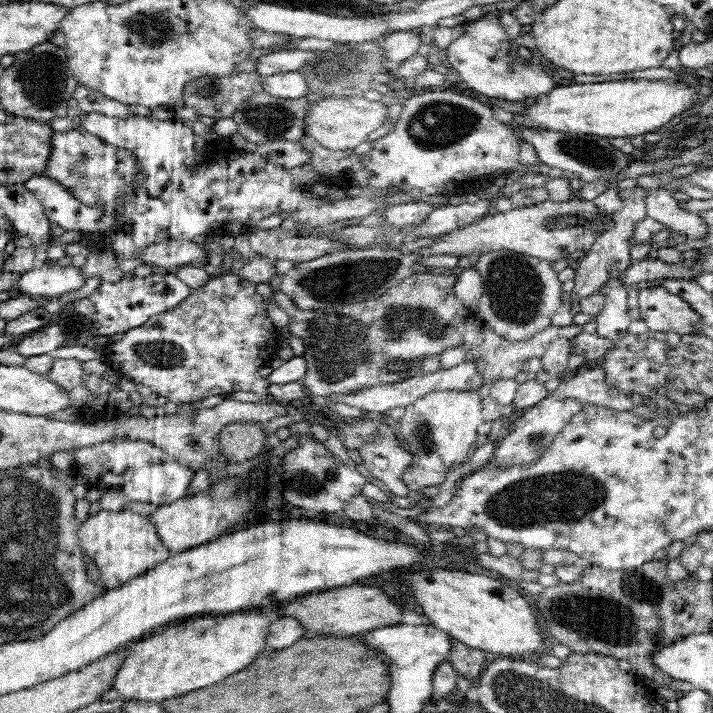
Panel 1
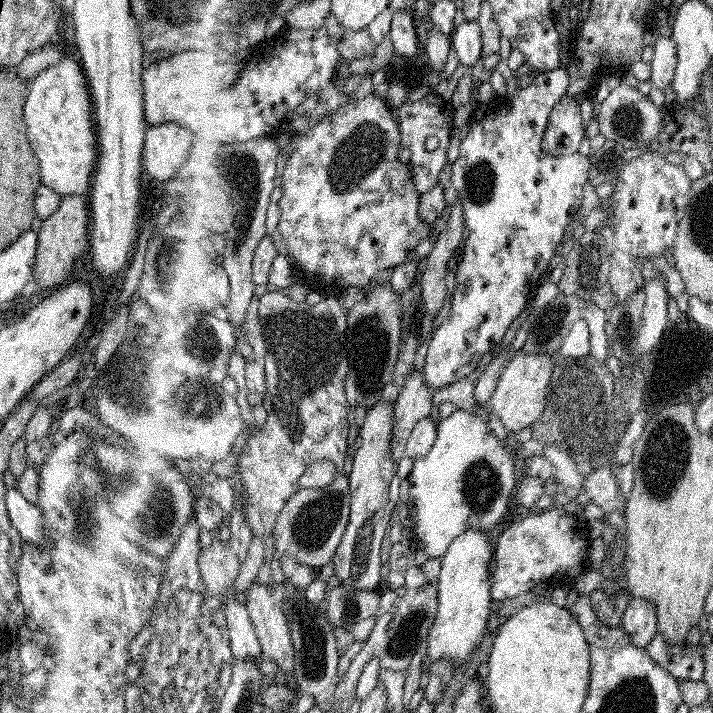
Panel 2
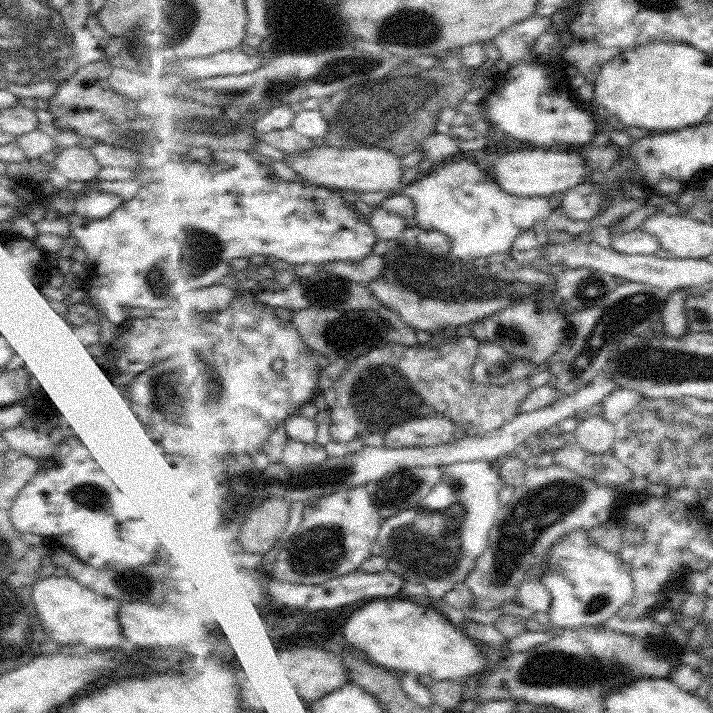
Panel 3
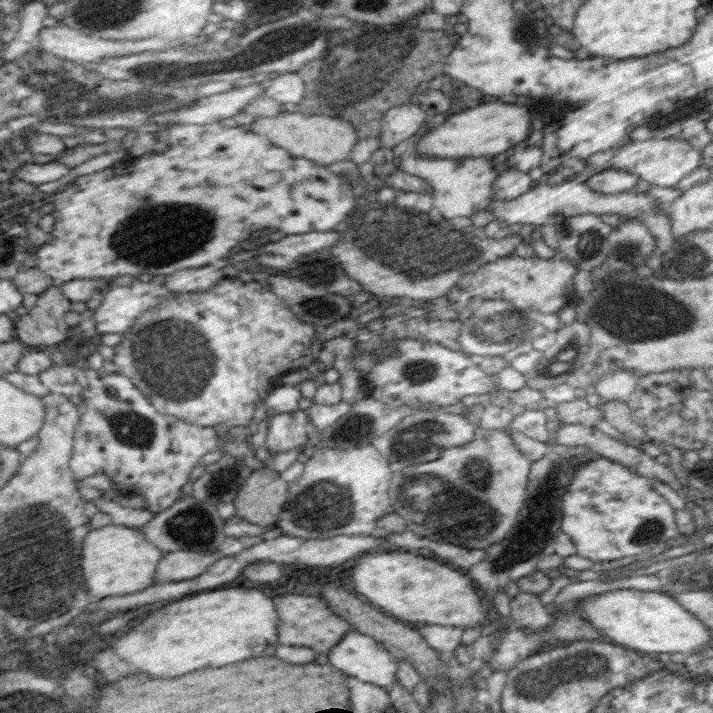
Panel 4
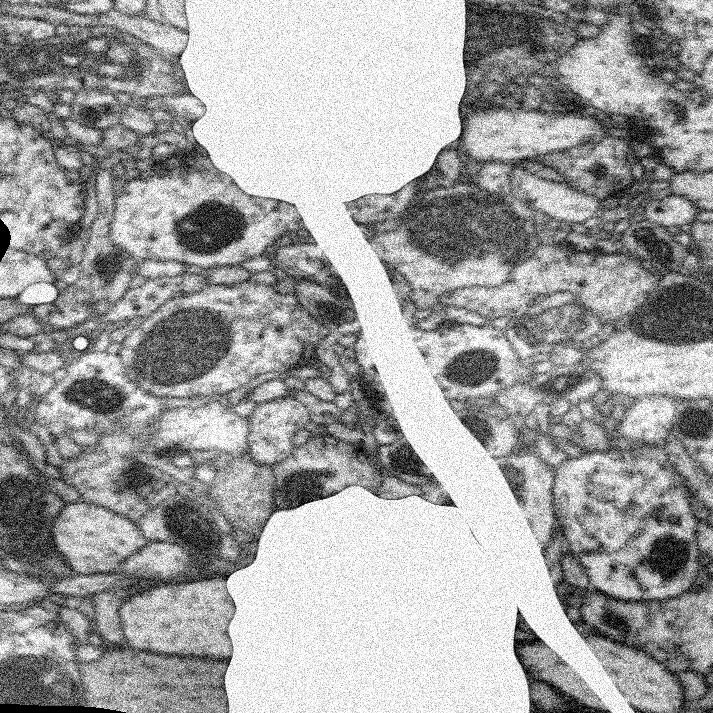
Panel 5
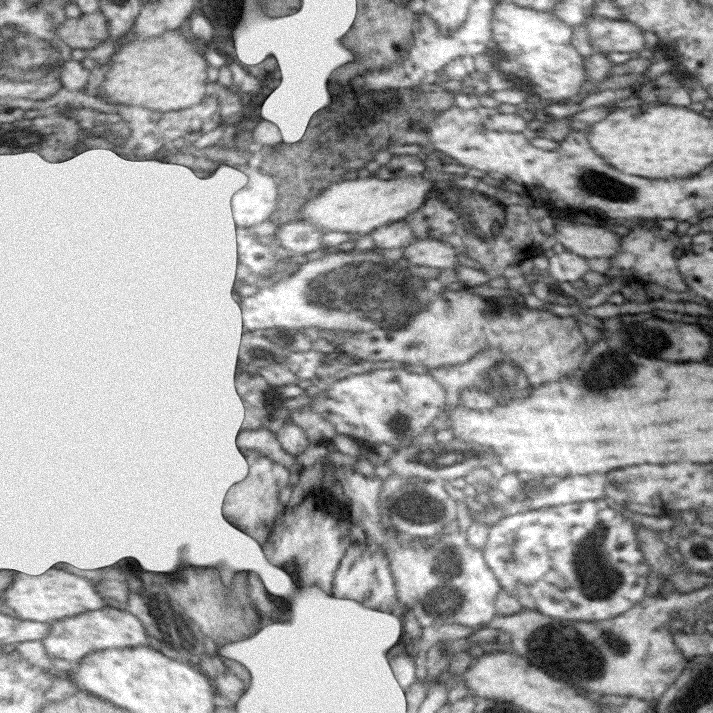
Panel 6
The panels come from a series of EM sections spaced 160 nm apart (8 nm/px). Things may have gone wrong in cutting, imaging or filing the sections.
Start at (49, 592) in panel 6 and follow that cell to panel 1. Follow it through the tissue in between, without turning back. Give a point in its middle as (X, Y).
(123, 547)

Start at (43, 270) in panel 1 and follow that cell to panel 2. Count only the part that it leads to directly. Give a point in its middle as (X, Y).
(467, 41)

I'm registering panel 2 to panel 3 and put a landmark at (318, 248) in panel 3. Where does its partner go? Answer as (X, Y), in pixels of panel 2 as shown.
(455, 314)

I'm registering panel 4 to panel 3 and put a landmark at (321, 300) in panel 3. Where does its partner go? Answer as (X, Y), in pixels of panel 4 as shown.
(316, 271)

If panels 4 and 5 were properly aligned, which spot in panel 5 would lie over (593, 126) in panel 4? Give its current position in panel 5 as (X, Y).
(695, 157)

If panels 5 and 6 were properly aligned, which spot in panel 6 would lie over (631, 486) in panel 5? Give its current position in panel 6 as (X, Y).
(567, 535)

